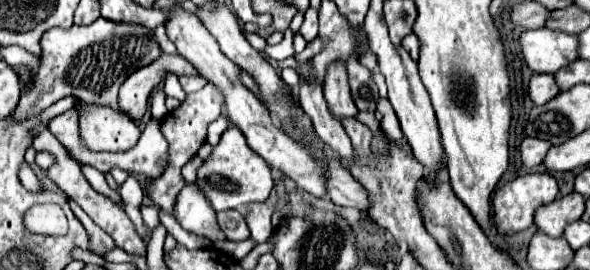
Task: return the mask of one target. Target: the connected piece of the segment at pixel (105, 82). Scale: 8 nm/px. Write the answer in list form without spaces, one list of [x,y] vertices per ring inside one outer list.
[[[96,19],[92,25],[84,25],[84,27],[72,25],[70,29],[62,29],[62,27],[48,29],[42,35],[40,67],[32,71],[30,83],[22,83],[22,95],[20,95],[18,109],[20,113],[40,113],[40,109],[46,109],[48,105],[52,105],[54,101],[66,95],[74,95],[84,101],[96,101],[102,105],[112,105],[114,109],[118,109],[116,97],[118,97],[118,89],[124,83],[124,79],[128,79],[140,67],[150,65],[160,55],[162,55],[162,49],[154,37],[154,31],[138,23],[116,23],[108,19]]]

